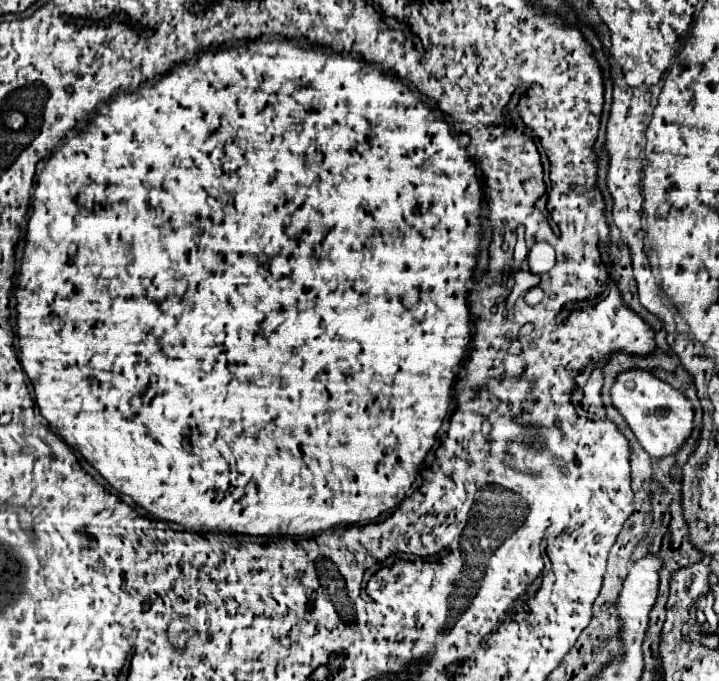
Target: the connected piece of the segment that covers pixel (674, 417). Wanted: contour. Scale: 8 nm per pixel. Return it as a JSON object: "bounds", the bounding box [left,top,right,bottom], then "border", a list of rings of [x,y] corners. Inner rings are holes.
{"bounds":[612,370,694,458],"border":[[[628,370],[616,378],[612,386],[612,400],[618,412],[626,418],[634,436],[642,444],[642,448],[654,458],[674,456],[682,444],[690,438],[694,428],[694,408],[690,400],[670,384],[654,378],[644,370]]]}

